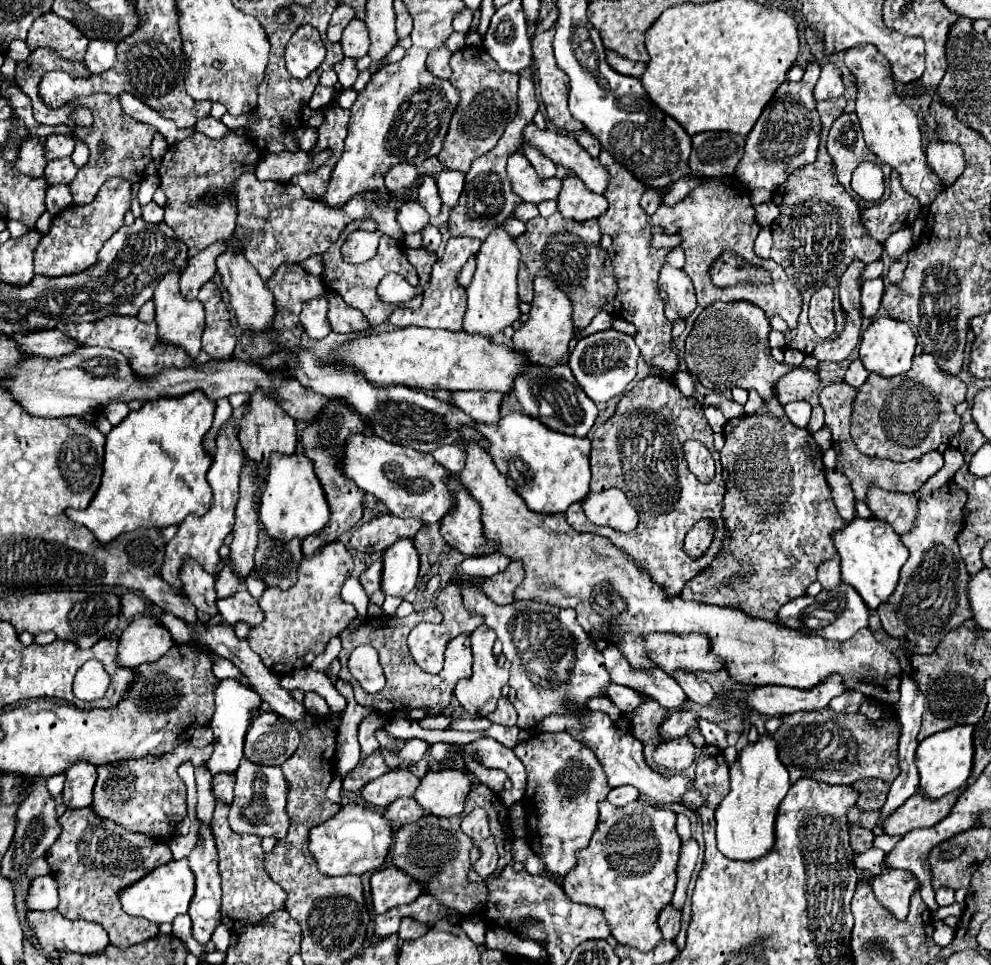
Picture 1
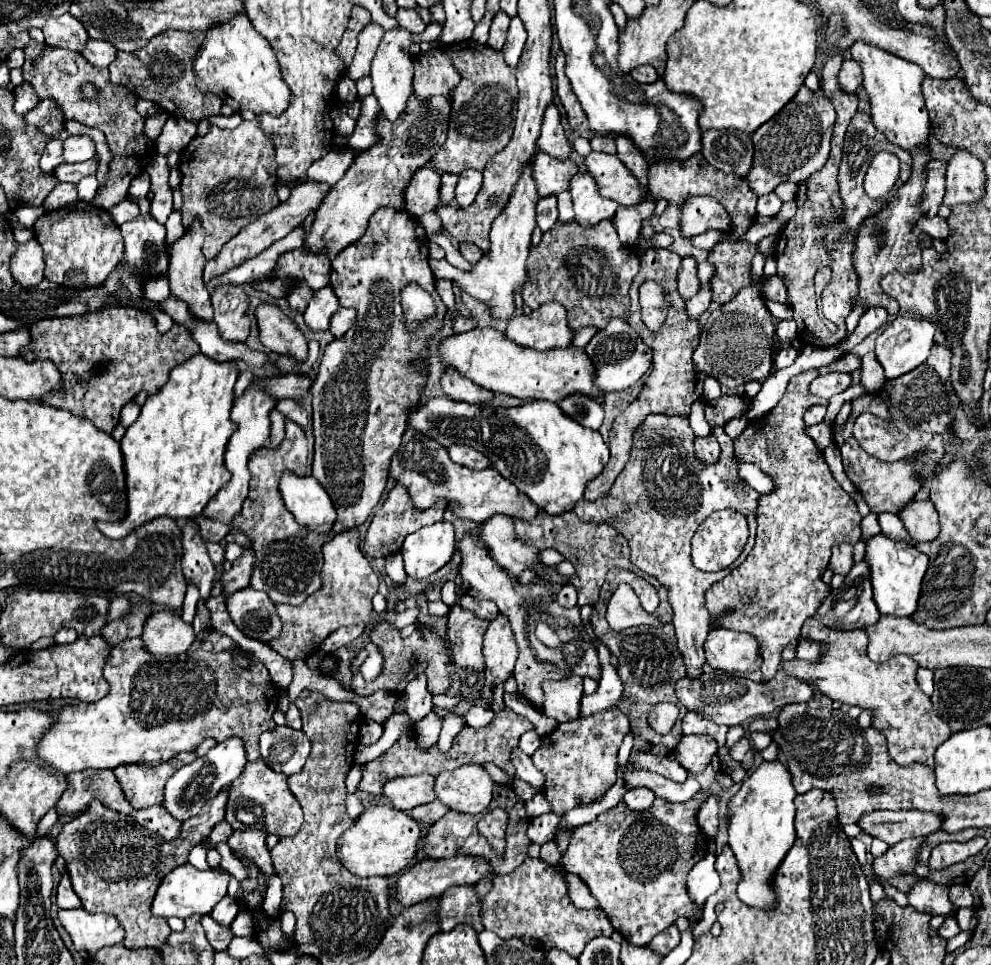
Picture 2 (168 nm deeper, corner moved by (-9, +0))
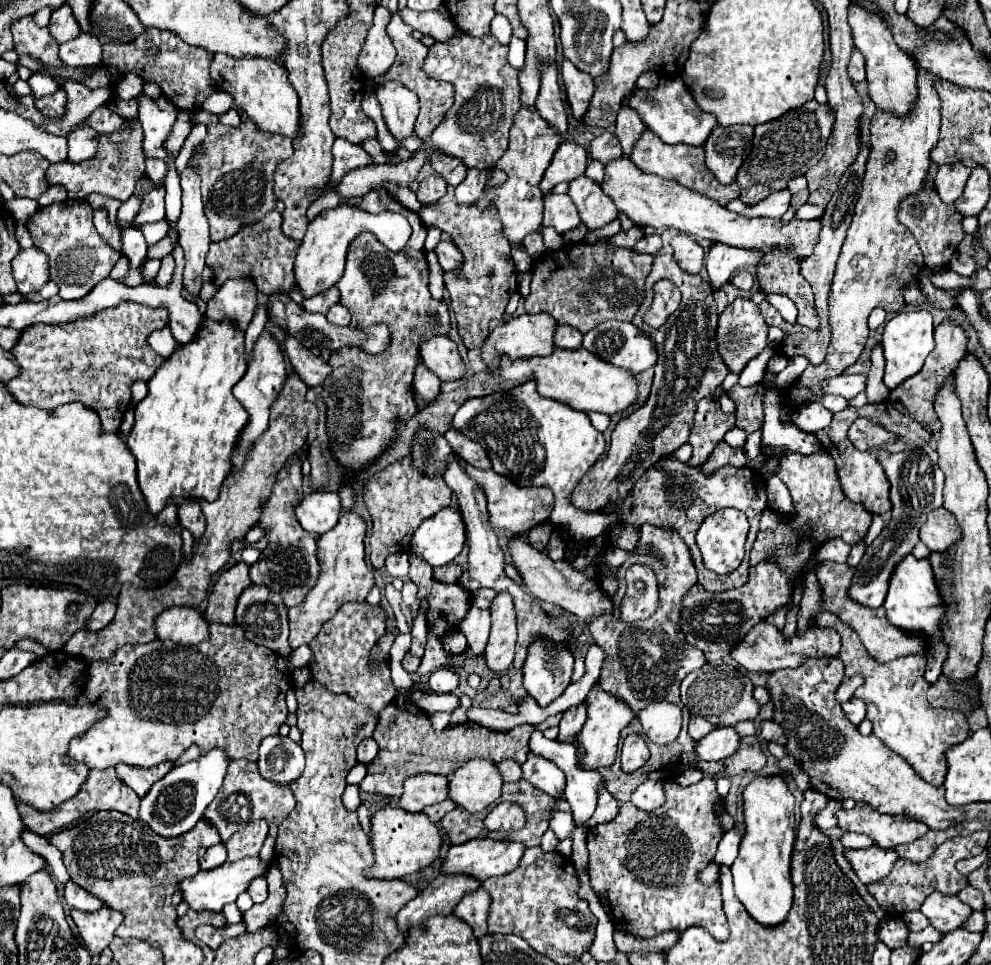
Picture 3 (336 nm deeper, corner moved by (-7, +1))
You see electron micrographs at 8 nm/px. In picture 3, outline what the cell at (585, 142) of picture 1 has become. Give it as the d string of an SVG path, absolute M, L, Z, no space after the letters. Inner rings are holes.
M607 130L603 134L599 134L597 138L593 138L593 142L591 142L591 156L595 160L599 160L601 164L605 164L605 162L609 162L613 158L619 158L621 154L623 152L621 152L617 136L607 132Z

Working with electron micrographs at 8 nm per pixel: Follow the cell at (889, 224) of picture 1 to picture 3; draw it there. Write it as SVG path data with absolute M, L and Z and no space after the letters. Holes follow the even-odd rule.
M961 162L939 166L937 178L935 178L935 190L937 190L939 198L941 198L945 204L955 202L955 200L961 196L963 186L965 186L969 174L971 174L971 168L967 168L967 166L961 164Z

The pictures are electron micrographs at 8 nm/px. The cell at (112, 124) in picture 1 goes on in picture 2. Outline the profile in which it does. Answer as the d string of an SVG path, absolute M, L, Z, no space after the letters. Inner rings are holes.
M31 39L31 43L27 43L23 53L25 53L23 79L35 87L35 91L41 99L45 99L45 97L57 99L57 103L61 105L67 119L97 127L105 133L107 143L113 149L115 161L109 169L107 185L93 199L93 203L101 209L111 209L115 203L125 199L125 193L129 189L131 179L137 177L145 169L145 165L155 157L153 141L145 139L145 133L143 133L143 121L145 119L141 115L137 115L137 111L135 111L135 99L137 97L133 95L133 91L125 91L125 87L111 83L107 69L99 69L99 67L89 65L77 51L55 49L55 47L49 47L45 43ZM83 85L93 85L93 89L97 91L95 101L81 99L83 97L81 95Z

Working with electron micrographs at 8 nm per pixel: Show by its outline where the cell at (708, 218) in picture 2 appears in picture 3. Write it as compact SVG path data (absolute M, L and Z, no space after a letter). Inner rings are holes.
M623 156L605 164L601 190L615 202L619 212L627 214L627 218L639 226L675 228L695 238L707 238L711 242L723 242L739 248L759 248L763 252L769 252L773 246L793 246L797 256L801 258L807 258L819 240L819 220L793 218L791 222L781 224L781 220L773 218L745 218L741 214L729 212L725 206L707 198L705 194L695 194L695 190L689 190L677 182L641 172L639 168L635 168L635 164L631 164L629 158Z

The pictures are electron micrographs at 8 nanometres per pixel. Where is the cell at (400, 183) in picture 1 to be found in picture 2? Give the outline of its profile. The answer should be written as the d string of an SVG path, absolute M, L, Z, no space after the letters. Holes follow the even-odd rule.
M421 169L417 175L411 177L411 183L405 193L405 211L409 211L415 217L421 217L427 211L433 211L439 207L439 187L441 187L441 175L433 169Z

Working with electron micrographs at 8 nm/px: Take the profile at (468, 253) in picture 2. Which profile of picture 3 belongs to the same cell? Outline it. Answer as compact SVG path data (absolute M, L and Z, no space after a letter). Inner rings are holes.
M441 240L435 248L435 254L444 271L456 270L463 264L463 254L459 254L459 248L453 242Z

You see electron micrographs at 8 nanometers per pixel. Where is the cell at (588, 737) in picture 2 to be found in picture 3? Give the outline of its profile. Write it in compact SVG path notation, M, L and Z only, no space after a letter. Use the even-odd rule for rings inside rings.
M595 684L591 688L591 692L587 694L587 704L589 704L589 712L587 712L587 722L579 732L579 738L575 738L575 746L583 748L583 756L579 758L581 768L609 768L615 762L615 754L617 754L617 744L619 744L619 736L621 730L635 718L635 714L629 710L629 706L625 706L625 702L621 702L619 698L603 692L599 688L599 684Z

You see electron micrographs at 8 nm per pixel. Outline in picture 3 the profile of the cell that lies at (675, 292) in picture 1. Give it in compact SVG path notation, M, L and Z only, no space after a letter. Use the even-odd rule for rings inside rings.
M679 234L671 240L671 246L679 268L687 274L699 274L703 266L703 248L697 244L697 240L687 234Z

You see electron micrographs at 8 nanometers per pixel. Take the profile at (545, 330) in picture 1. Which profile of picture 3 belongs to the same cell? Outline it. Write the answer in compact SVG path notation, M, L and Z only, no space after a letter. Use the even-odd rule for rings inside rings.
M521 314L507 320L503 326L497 326L481 346L481 356L485 364L493 364L499 354L507 354L511 360L515 358L531 358L531 356L549 356L555 350L553 334L555 334L557 320L551 314Z

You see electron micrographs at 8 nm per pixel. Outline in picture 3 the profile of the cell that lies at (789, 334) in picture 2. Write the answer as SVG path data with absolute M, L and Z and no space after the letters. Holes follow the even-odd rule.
M767 294L767 302L769 302L773 308L779 310L779 314L783 316L785 322L795 322L795 318L797 318L797 306L795 306L791 300L787 300L787 298L781 296L781 294Z

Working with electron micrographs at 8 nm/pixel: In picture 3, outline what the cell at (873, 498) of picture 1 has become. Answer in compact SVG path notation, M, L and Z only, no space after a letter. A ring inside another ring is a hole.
M945 508L933 510L919 530L919 540L931 552L943 552L961 538L961 528L957 526L955 516L951 516Z

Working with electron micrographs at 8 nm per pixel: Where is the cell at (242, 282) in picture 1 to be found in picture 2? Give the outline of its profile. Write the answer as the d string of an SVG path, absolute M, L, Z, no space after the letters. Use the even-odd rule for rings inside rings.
M263 303L257 307L255 315L259 321L259 337L265 347L273 353L287 355L297 363L307 359L307 339L277 305Z

